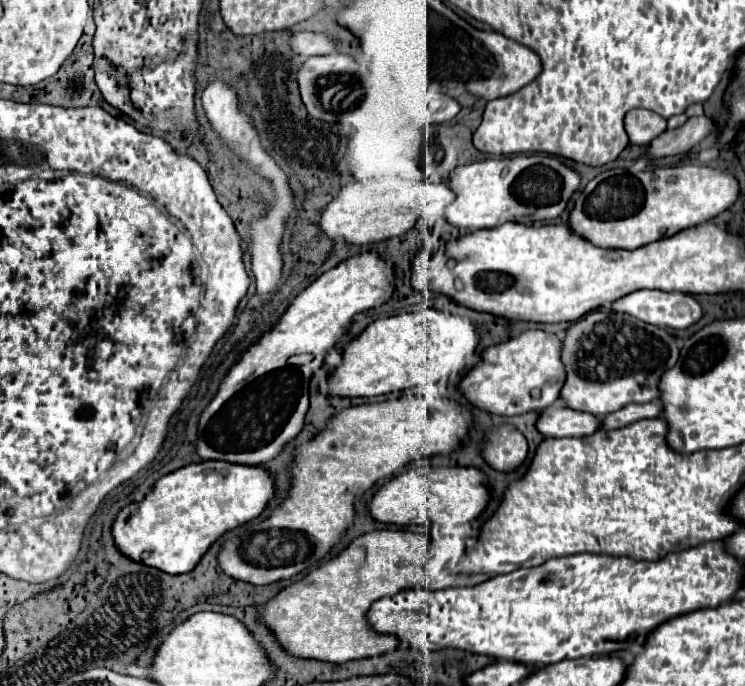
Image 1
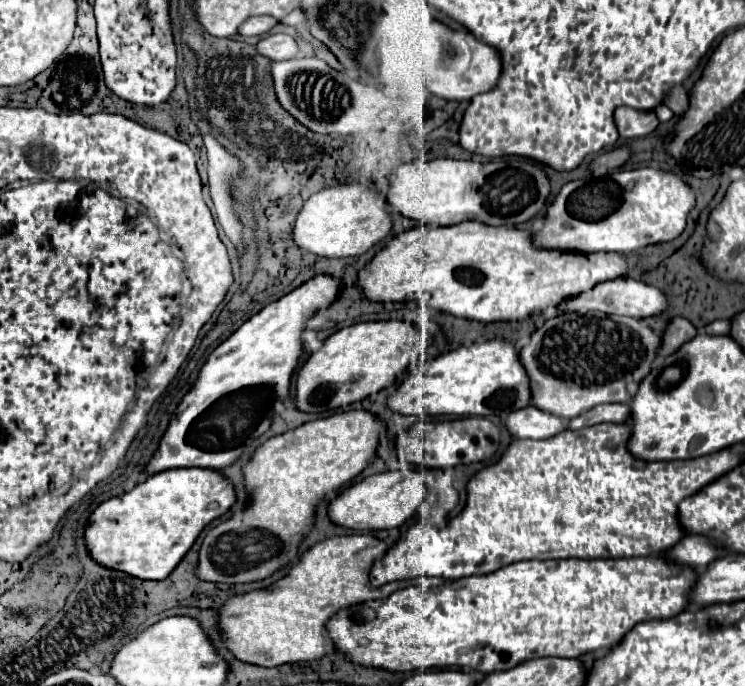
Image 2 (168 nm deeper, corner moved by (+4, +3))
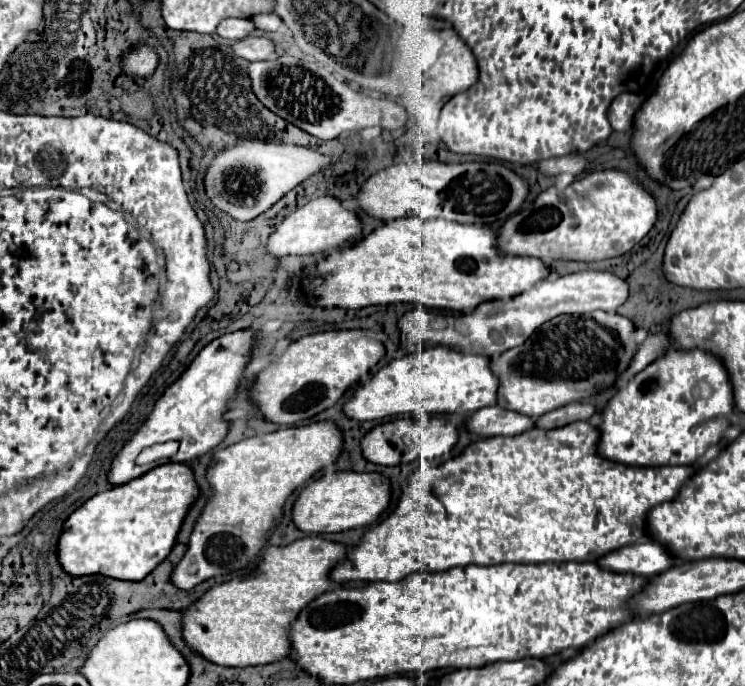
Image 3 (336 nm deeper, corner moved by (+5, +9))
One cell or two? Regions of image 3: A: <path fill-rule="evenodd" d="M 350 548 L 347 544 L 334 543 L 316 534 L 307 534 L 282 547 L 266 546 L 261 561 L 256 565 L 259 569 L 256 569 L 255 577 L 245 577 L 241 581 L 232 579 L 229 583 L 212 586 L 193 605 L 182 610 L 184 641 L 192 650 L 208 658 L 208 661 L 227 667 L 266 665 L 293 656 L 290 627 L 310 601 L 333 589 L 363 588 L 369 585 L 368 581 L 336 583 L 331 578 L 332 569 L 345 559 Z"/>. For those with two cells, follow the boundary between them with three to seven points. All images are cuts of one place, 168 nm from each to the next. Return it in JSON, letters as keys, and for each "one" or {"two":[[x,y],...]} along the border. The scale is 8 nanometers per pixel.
{"A":"one"}

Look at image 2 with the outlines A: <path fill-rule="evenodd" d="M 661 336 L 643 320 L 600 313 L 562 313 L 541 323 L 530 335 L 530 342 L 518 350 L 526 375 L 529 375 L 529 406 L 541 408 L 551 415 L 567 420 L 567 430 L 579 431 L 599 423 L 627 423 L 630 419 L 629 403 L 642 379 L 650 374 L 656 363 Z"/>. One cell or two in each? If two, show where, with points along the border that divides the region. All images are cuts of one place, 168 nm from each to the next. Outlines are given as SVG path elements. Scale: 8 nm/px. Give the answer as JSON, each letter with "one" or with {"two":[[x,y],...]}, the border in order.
{"A":{"two":[[627,405],[619,402],[600,403],[589,408],[584,413],[567,420]]}}

